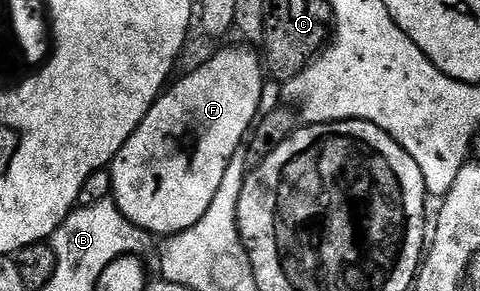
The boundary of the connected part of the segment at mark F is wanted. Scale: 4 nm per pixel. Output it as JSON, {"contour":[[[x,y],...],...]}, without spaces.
{"contour":[[[221,49],[186,77],[179,77],[162,92],[151,111],[147,111],[143,123],[139,123],[131,139],[123,143],[111,166],[111,200],[135,227],[161,239],[187,231],[187,227],[195,227],[195,223],[203,219],[227,172],[229,161],[246,140],[245,132],[254,128],[262,112],[261,96],[267,82],[262,58],[249,49]]]}

